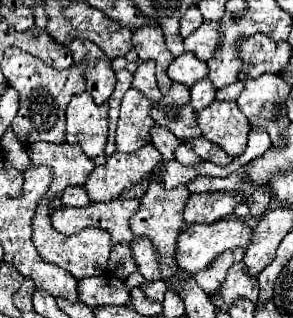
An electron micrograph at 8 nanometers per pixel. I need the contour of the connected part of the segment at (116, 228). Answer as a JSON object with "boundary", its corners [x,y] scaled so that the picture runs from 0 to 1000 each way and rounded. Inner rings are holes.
{"boundary":[[[382,629],[355,642],[314,642],[294,654],[205,654],[177,673],[177,711],[225,736],[266,736],[287,717],[348,717],[369,723],[389,767],[423,755],[464,755],[437,723],[444,686],[478,654],[471,629]],[[444,742],[444,748],[437,748]]]}

